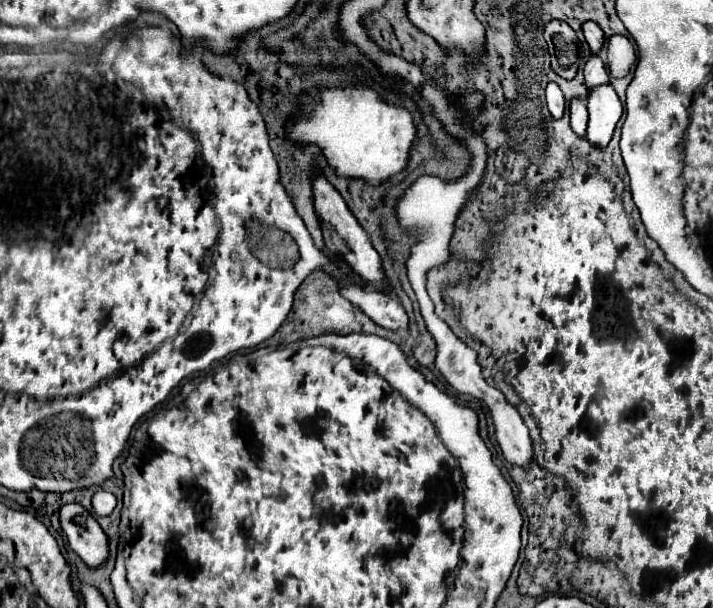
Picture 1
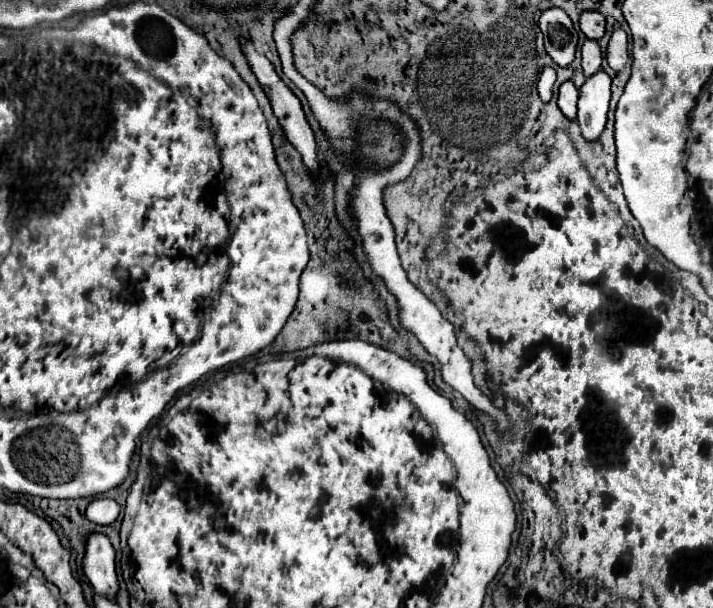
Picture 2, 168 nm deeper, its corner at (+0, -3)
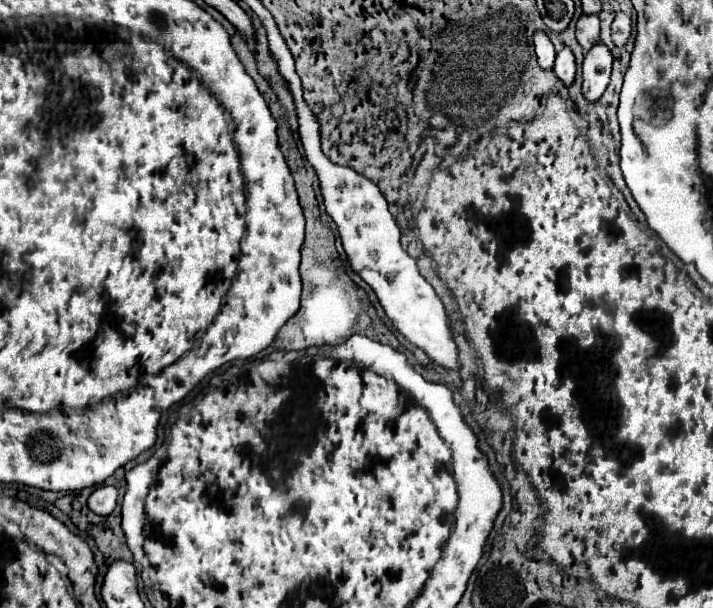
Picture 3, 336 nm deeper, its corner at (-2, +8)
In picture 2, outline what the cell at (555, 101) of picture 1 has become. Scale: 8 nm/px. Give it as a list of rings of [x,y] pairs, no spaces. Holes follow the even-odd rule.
[[[544,67],[540,73],[540,79],[538,79],[538,93],[540,93],[542,101],[550,101],[554,81],[556,81],[556,71],[552,67]]]

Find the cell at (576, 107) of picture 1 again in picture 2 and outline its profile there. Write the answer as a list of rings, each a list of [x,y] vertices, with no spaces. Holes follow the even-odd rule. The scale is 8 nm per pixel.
[[[564,81],[558,87],[558,101],[556,103],[568,119],[576,119],[576,111],[578,111],[576,101],[578,101],[578,89],[574,87],[572,81]]]

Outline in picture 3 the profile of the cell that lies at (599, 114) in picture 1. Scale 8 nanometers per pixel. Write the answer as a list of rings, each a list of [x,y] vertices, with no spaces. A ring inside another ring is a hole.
[[[600,42],[586,54],[582,64],[582,78],[584,78],[582,94],[588,102],[600,100],[610,82],[610,70],[612,70],[612,54]]]

